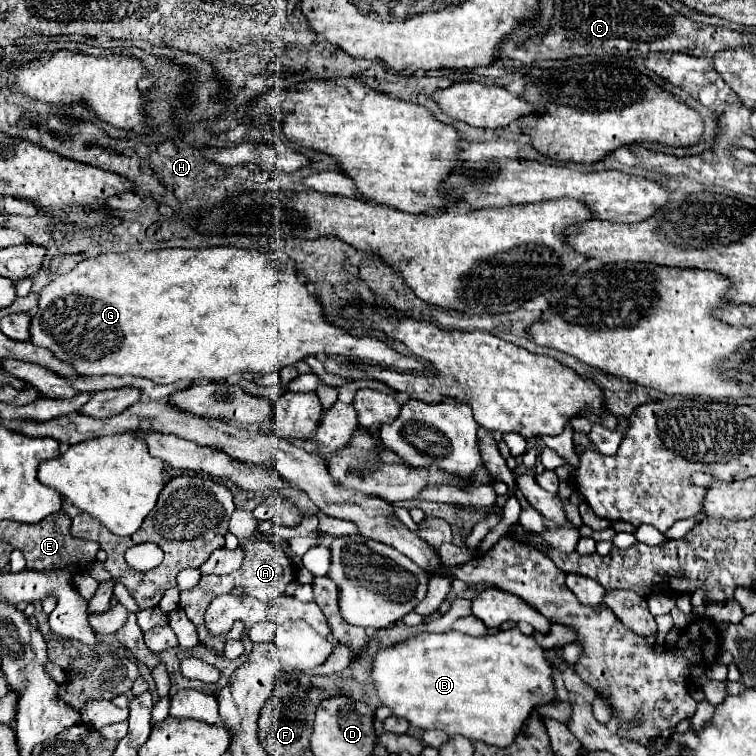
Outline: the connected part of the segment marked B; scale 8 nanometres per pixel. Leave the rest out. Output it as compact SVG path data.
M517 627L483 637L471 637L459 631L409 637L377 655L373 663L373 681L381 703L387 705L393 715L407 719L411 725L419 729L441 729L449 737L463 735L471 741L483 741L501 749L515 741L521 725L535 707L559 701L545 649L537 645L531 635L523 635Z

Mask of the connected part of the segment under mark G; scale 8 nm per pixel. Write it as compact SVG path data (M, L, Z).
M211 247L211 249L159 249L159 251L127 251L127 253L107 253L89 257L77 263L77 267L67 275L57 275L39 297L39 311L33 315L31 321L31 343L37 347L51 349L59 359L73 363L75 371L79 375L135 375L151 379L153 383L175 383L179 379L189 381L219 381L227 379L237 373L275 373L283 367L293 367L297 361L303 361L309 355L325 355L325 357L343 357L343 359L361 359L361 361L377 361L385 363L387 367L393 367L397 371L419 371L423 373L425 367L395 349L391 349L387 343L379 341L377 337L355 337L343 331L341 327L329 323L323 315L321 301L309 291L309 287L299 281L297 267L291 257L287 257L283 251L269 251L261 253L255 249L235 249L235 247Z

